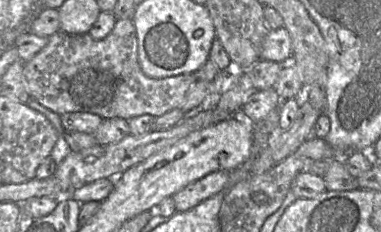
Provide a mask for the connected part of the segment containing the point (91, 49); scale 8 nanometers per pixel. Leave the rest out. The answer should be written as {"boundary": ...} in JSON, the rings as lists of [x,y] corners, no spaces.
{"boundary":[[[130,19],[117,20],[110,34],[104,39],[99,41],[92,39],[89,34],[68,35],[59,31],[56,34],[49,37],[46,46],[43,49],[41,49],[30,61],[24,64],[23,68],[24,85],[30,98],[35,99],[40,105],[60,116],[65,113],[81,112],[81,113],[90,113],[98,115],[102,119],[120,118],[128,120],[130,118],[141,115],[150,115],[153,117],[159,117],[171,110],[180,109],[185,102],[186,93],[188,89],[193,83],[197,81],[196,76],[194,74],[183,74],[163,79],[150,78],[146,76],[141,70],[138,61],[137,49],[138,49],[138,43],[136,37],[136,30],[132,20]]]}

